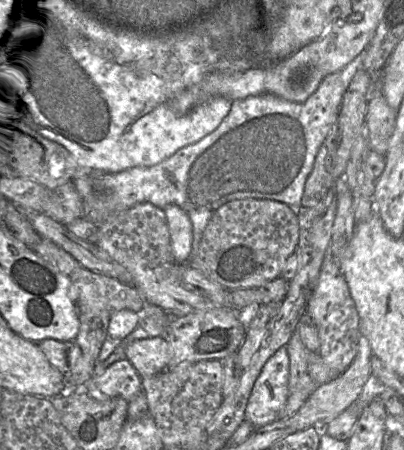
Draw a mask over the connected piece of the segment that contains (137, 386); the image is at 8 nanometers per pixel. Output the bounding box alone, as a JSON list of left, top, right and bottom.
[85,359,142,402]

